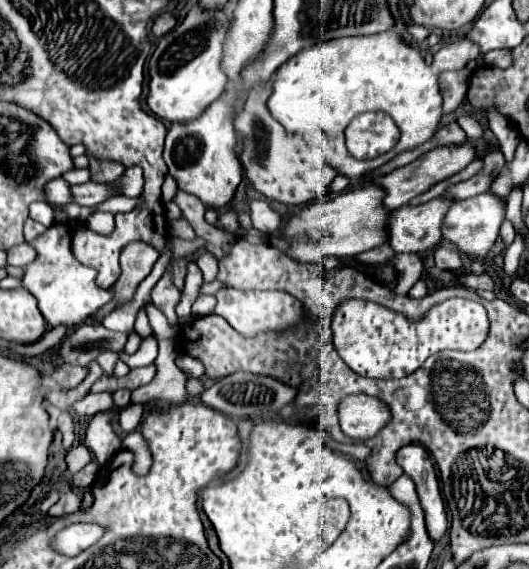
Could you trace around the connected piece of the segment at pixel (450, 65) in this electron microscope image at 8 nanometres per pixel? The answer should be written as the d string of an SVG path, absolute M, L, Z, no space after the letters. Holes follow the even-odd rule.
M387 31L387 33L379 33L379 35L369 35L369 37L341 37L341 39L331 39L331 41L323 41L319 45L307 47L303 51L299 51L295 57L291 57L277 73L275 73L275 81L273 81L273 93L267 101L271 115L285 127L287 133L299 133L303 135L305 141L313 141L319 143L323 147L323 153L327 155L327 161L343 175L347 175L349 179L359 179L361 175L371 173L373 169L385 165L387 161L391 161L395 155L407 151L407 149L415 149L417 145L425 143L431 139L431 135L437 131L439 119L441 119L441 93L439 93L439 75L443 71L453 71L467 67L467 63L471 59L477 59L479 55L479 45L475 45L471 39L463 37L457 39L449 45L445 45L445 49L437 51L434 55L435 61L433 65L425 65L421 53L411 47L409 43L403 41L403 37L395 31ZM363 111L385 111L393 117L393 121L397 123L399 131L401 131L401 139L395 145L395 149L391 149L389 153L381 155L373 160L357 160L349 155L347 147L345 147L345 127L351 123L351 119ZM311 125L315 125L317 129L321 129L323 133L311 133Z

